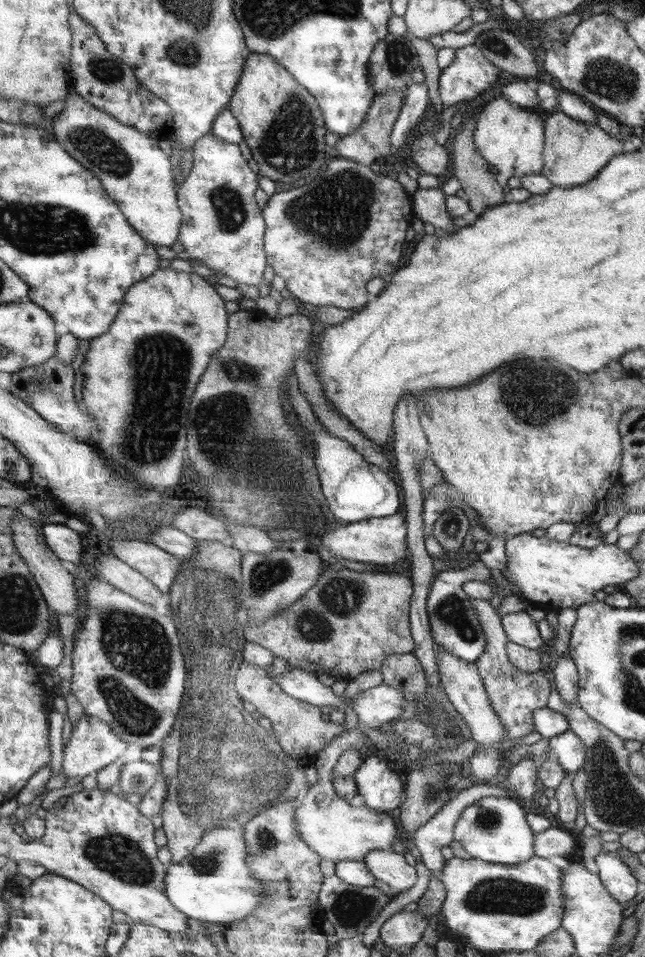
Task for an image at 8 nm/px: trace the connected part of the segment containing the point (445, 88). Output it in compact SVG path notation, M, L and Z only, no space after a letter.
M463 46L456 49L456 58L440 74L440 100L452 106L468 102L480 93L492 89L500 76L498 67L490 63L481 47Z

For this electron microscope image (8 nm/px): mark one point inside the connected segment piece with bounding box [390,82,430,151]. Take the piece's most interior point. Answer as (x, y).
(416, 102)

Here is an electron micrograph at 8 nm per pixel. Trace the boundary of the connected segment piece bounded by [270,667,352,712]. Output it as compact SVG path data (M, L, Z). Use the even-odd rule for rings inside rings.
M292 667L290 672L276 674L270 678L280 685L286 694L314 706L331 706L343 712L345 708L351 706L352 698L346 698L343 694L336 696L332 688L320 684L317 677L313 673Z

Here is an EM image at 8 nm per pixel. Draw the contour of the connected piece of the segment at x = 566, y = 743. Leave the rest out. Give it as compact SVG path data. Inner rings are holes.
M570 730L549 739L549 748L557 754L561 767L572 776L585 765L588 756L585 742Z

